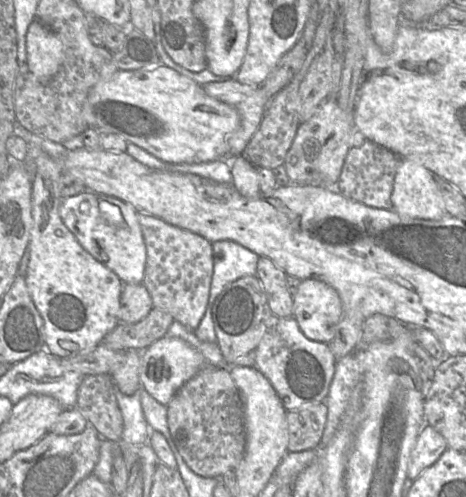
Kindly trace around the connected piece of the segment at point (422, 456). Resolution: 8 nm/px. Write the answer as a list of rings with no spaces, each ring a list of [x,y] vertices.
[[[424,425],[411,452],[407,479],[415,481],[448,448],[444,437],[431,425]]]

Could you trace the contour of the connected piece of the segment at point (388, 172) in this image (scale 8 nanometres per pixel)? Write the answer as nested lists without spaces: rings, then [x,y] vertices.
[[[371,141],[364,142],[360,147],[351,147],[345,158],[340,178],[334,187],[344,197],[378,209],[393,209],[391,194],[400,157],[393,152]]]

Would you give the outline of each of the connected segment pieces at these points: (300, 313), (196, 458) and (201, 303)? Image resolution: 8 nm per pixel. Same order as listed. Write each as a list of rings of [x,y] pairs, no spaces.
[[[315,278],[301,280],[293,298],[293,318],[308,339],[328,344],[343,315],[342,301],[333,287]]]
[[[212,366],[203,367],[195,376],[189,379],[184,385],[174,394],[171,401],[167,405],[167,424],[170,436],[174,447],[181,455],[187,466],[197,475],[207,478],[220,478],[229,470],[235,470],[242,460],[245,453],[245,425],[243,417],[243,403],[239,389],[235,385],[230,371],[216,368]]]
[[[143,211],[137,212],[137,218],[147,252],[143,284],[152,298],[153,306],[195,331],[205,314],[209,299],[213,274],[212,243]]]

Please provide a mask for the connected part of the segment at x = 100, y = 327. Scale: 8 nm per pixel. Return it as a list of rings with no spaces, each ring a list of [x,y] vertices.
[[[29,147],[24,162],[31,174],[32,182],[32,227],[25,281],[31,299],[44,321],[45,348],[57,357],[68,358],[72,353],[60,345],[60,340],[67,340],[78,345],[79,354],[85,354],[102,343],[104,337],[120,322],[118,312],[123,282],[112,270],[88,253],[61,220],[59,205],[63,198],[60,195],[60,178],[64,171],[61,162],[51,158],[39,147]]]

